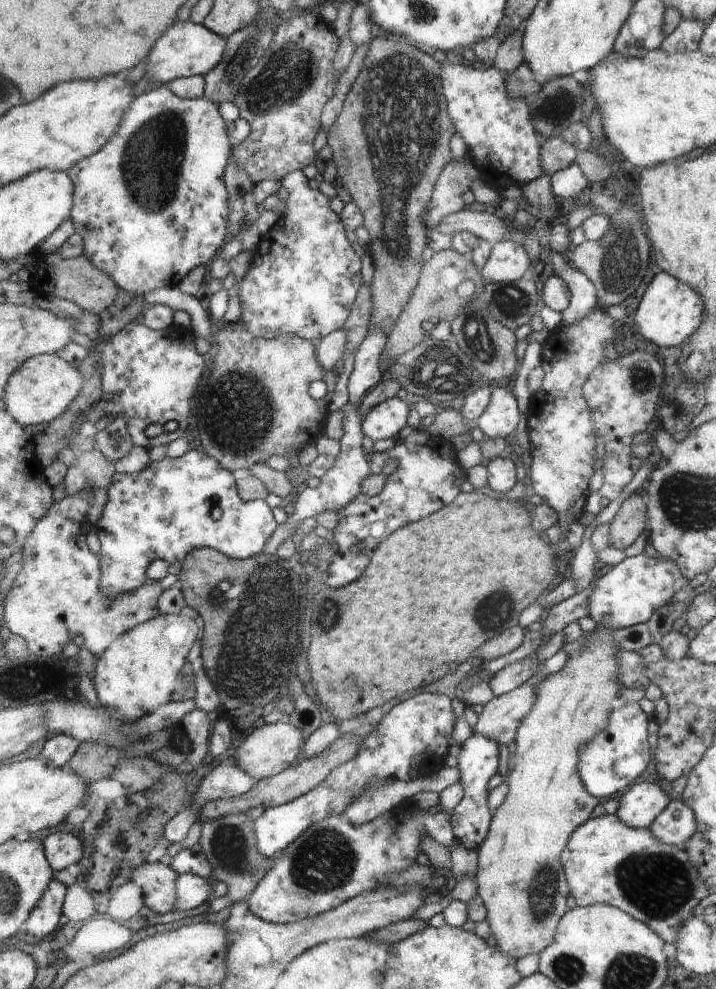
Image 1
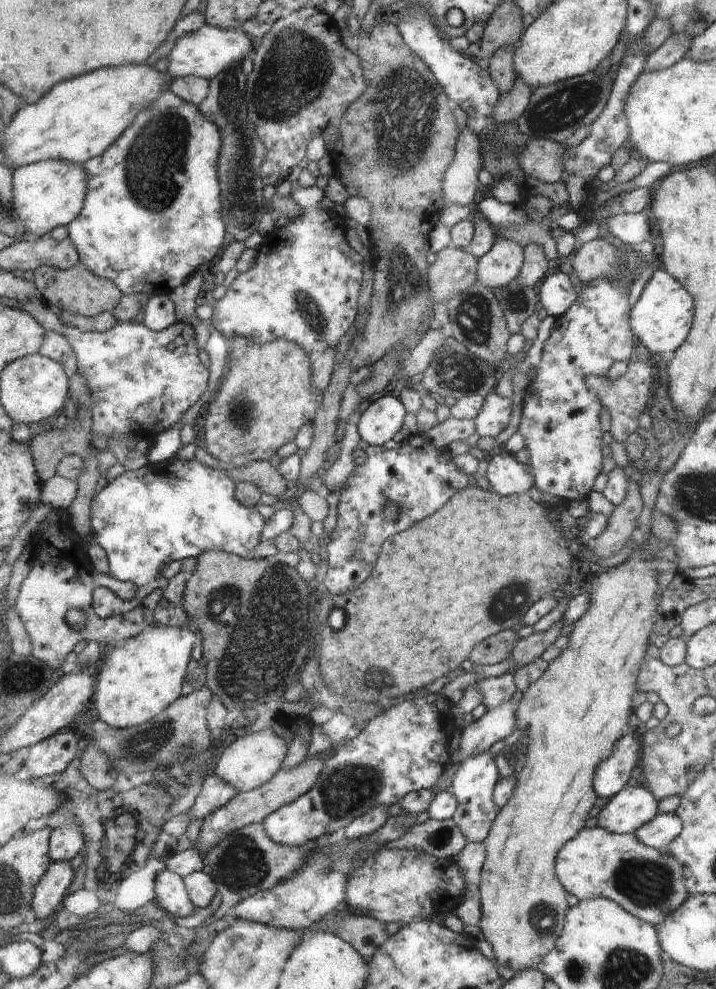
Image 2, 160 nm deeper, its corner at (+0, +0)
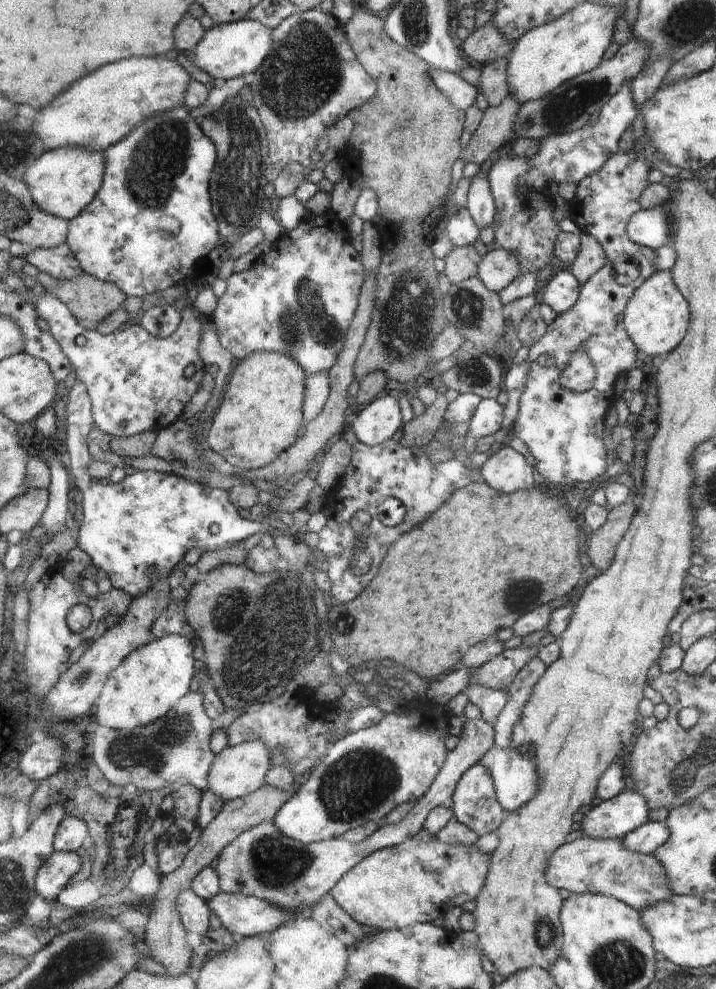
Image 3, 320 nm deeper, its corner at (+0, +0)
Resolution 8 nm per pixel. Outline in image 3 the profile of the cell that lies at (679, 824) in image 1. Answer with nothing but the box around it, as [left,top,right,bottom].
[623,821,669,855]

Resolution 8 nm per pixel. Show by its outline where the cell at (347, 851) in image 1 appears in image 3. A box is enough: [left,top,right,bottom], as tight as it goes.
[207,891,295,938]

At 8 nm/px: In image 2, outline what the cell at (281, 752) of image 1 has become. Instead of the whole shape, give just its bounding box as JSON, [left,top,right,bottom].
[214,729,289,793]

